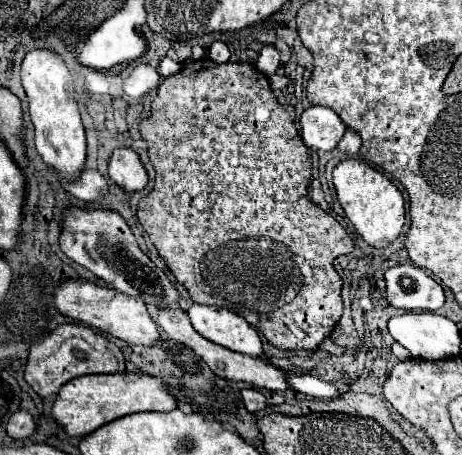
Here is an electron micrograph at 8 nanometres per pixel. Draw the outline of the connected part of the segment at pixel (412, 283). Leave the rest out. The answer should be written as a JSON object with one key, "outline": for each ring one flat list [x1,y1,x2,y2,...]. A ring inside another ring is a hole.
{"outline":[[398,264,386,270,386,300,402,310,436,312,444,304,444,290,422,268]]}

